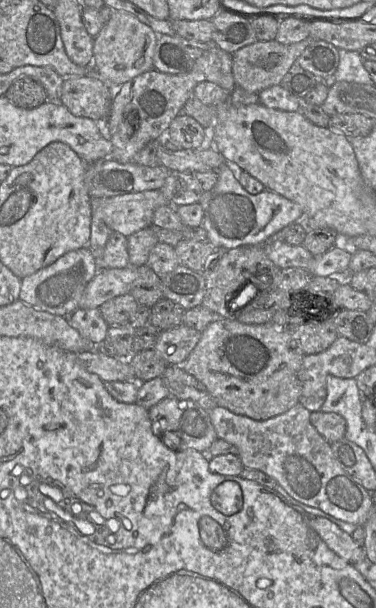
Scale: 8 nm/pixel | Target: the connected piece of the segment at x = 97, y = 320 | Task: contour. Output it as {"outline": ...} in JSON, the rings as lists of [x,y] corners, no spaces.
{"outline":[[[78,307],[69,315],[68,319],[70,325],[82,337],[94,345],[102,345],[110,326],[102,317],[99,308],[85,309]]]}

